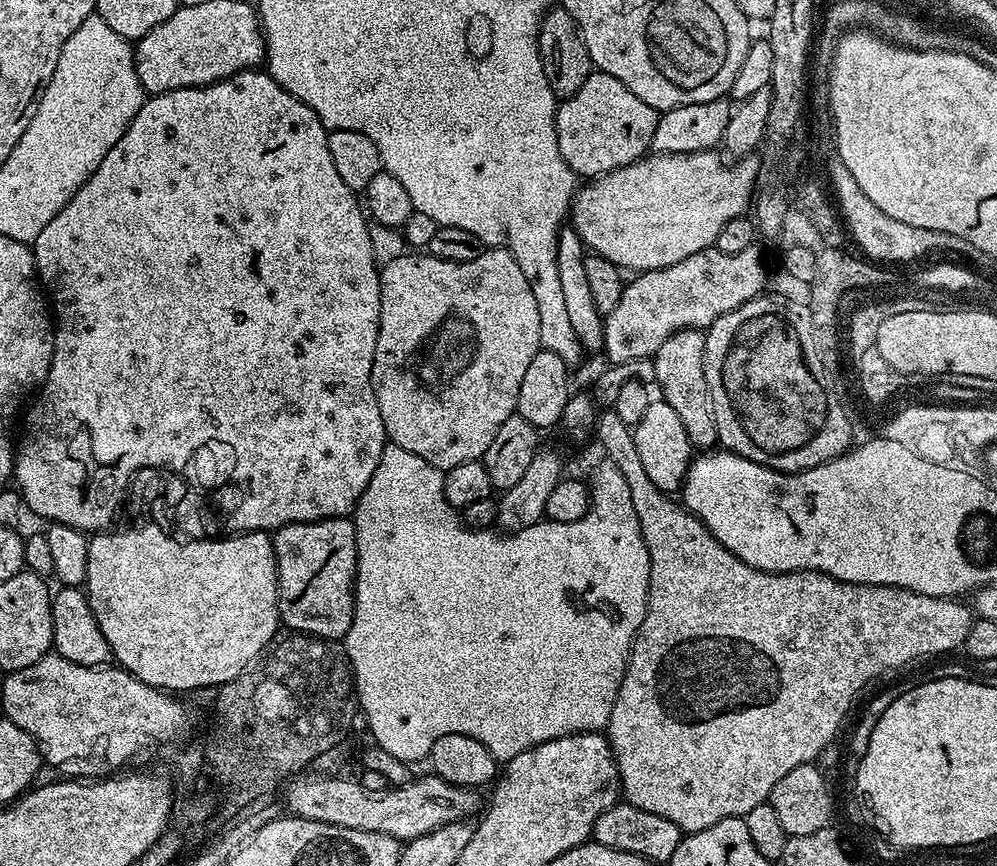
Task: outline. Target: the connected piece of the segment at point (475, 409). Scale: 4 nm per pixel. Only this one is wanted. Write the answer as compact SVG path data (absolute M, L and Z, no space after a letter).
M506 248L482 250L478 258L470 258L470 262L450 262L427 254L405 254L380 268L380 333L372 363L372 389L374 398L378 398L378 414L382 414L385 437L391 443L402 446L402 450L410 450L410 454L426 458L430 466L447 470L462 466L462 462L484 457L486 450L490 450L490 442L494 442L494 434L498 434L498 426L502 426L506 418L517 415L516 403L522 377L526 375L534 354L539 351L538 305L534 302L534 290L530 290L530 282L526 274L522 274L522 266L514 262Z

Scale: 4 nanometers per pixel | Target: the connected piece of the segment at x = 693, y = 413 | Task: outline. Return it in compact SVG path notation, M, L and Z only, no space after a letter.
M683 328L666 338L662 346L658 346L655 356L651 357L655 383L660 384L659 395L678 413L682 426L686 426L688 440L696 450L708 450L717 443L716 423L712 417L712 403L706 386L705 350L705 333L698 328Z

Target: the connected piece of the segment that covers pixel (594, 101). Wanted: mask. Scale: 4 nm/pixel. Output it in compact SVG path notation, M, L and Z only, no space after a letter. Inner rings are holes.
M593 70L590 78L582 82L578 94L559 101L556 110L558 150L562 150L566 166L570 166L577 177L595 178L633 164L645 155L652 147L659 121L656 109L646 106L638 94L630 94L618 78Z

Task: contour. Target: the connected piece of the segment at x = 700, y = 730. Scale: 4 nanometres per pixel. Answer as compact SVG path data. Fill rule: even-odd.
M601 411L597 415L594 440L597 440L604 447L604 452L608 455L605 456L607 463L615 464L616 469L626 478L626 486L630 486L630 498L634 502L634 514L638 514L638 526L642 530L642 538L646 542L646 550L650 554L650 582L648 583L646 614L642 618L642 626L636 631L636 638L632 642L632 651L628 653L628 668L624 671L622 686L618 690L618 698L614 698L614 710L610 710L610 722L606 729L606 735L608 737L608 746L612 749L612 756L616 759L616 769L620 775L620 791L623 799L629 804L638 806L638 810L650 810L650 814L658 814L660 817L666 818L666 822L674 822L674 826L678 826L681 833L701 832L702 830L706 830L706 826L714 826L714 822L722 822L722 818L730 818L731 816L742 818L750 810L754 810L754 806L769 803L774 786L778 786L778 782L782 782L782 778L786 778L786 774L790 774L790 770L794 770L794 766L813 763L820 753L824 751L826 745L833 743L837 739L835 736L839 734L840 727L843 726L844 719L847 718L848 711L851 710L852 703L856 700L856 695L875 676L880 676L883 672L890 671L891 668L900 668L903 664L908 664L911 660L918 659L919 656L940 656L943 652L952 652L955 648L959 649L963 645L964 639L970 634L974 613L967 603L961 602L956 598L927 596L926 594L911 592L905 588L882 586L881 584L851 584L850 582L835 580L833 576L827 576L821 572L810 572L807 570L803 572L763 572L746 562L742 562L737 556L730 554L730 550L726 550L726 546L722 546L722 542L718 542L714 538L712 531L693 512L689 512L683 503L676 501L675 504L672 501L673 497L669 493L659 492L654 486L654 482L650 482L650 478L646 478L646 470L642 470L642 457L638 455L638 446L634 442L632 434L633 429L626 422L622 422L622 418L618 418L616 411Z

